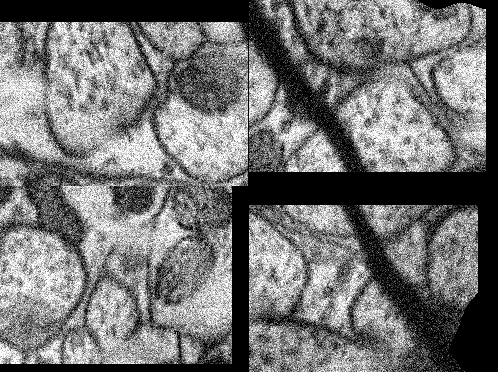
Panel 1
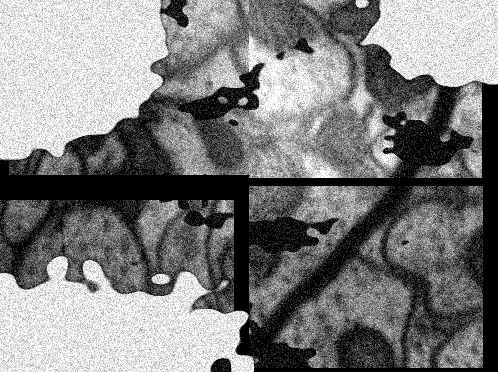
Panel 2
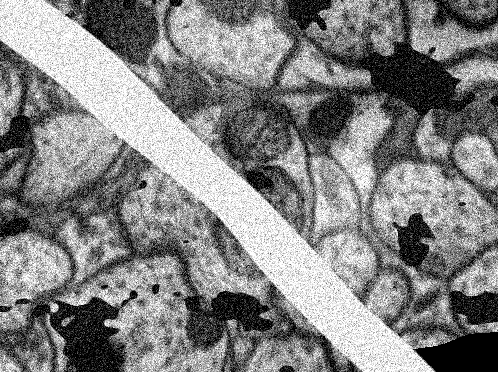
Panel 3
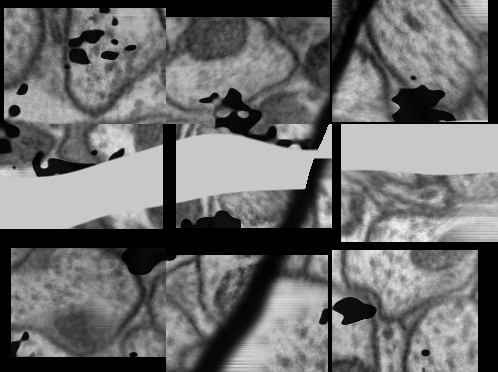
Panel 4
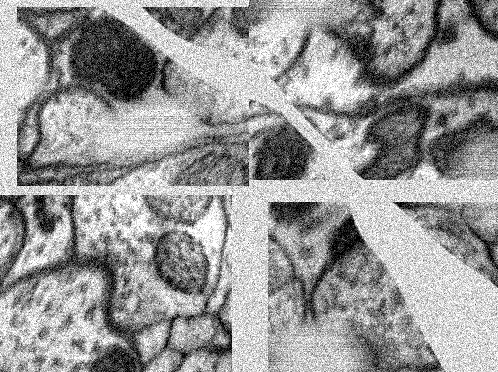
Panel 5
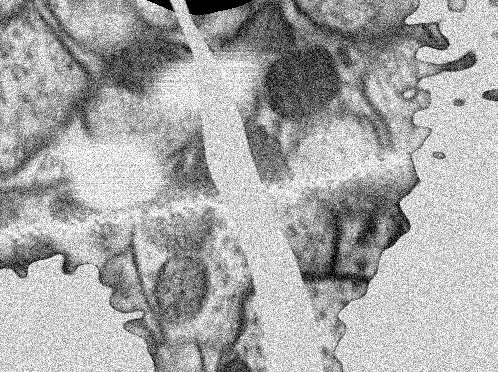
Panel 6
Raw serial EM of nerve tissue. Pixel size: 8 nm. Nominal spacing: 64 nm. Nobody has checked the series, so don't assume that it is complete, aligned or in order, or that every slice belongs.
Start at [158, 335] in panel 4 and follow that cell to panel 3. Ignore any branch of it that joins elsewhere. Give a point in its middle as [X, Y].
[386, 297]

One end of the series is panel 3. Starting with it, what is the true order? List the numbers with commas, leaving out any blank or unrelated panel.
3, 2, 6, 1, 5, 4

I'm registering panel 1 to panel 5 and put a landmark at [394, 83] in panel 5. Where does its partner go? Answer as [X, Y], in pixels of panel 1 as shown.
[72, 150]

